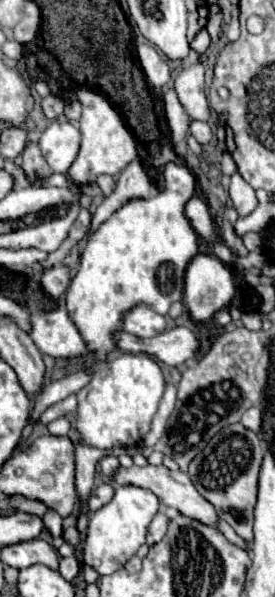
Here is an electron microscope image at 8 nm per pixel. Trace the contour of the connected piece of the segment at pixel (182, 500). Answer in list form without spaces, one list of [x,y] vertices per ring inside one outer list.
[[[134,465],[134,467],[130,467],[130,469],[120,467],[114,481],[116,481],[118,485],[136,485],[136,487],[150,489],[160,501],[164,501],[168,507],[178,509],[182,515],[186,515],[186,517],[190,517],[190,519],[196,519],[196,521],[200,521],[200,523],[204,523],[204,525],[218,527],[220,517],[218,517],[216,509],[196,491],[196,487],[192,485],[190,477],[188,477],[186,473],[182,473],[182,471],[170,471],[170,469],[164,467],[164,465],[158,465],[158,467],[154,467],[154,465],[136,467],[136,465]]]

